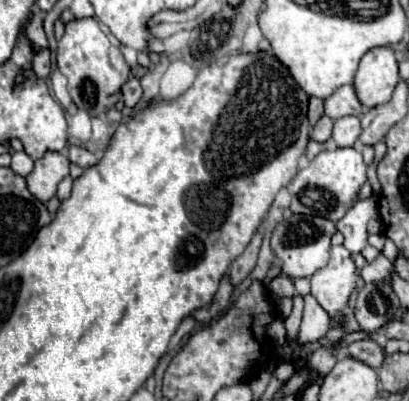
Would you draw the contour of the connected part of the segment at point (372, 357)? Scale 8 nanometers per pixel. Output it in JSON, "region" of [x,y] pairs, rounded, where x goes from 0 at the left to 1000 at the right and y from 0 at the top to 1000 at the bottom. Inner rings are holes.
{"region":[[[907,845],[858,855],[848,865],[848,890],[868,890],[873,900],[888,900],[892,910],[907,910],[912,920],[927,920],[936,905],[936,870],[912,855]]]}

